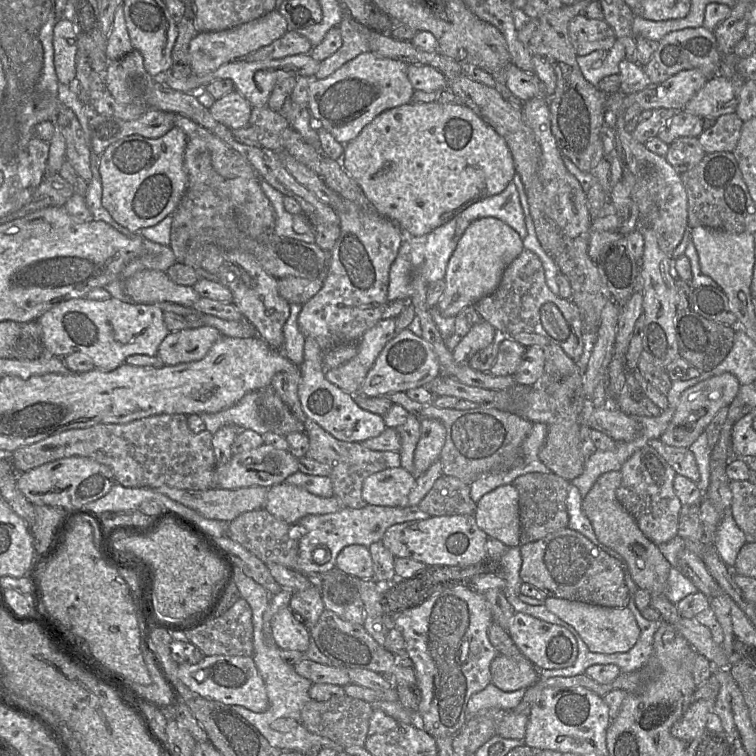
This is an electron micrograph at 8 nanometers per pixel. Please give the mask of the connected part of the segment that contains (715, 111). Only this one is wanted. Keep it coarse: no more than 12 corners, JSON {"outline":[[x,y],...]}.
{"outline":[[718,73],[682,110],[704,118],[736,112],[735,85]]}

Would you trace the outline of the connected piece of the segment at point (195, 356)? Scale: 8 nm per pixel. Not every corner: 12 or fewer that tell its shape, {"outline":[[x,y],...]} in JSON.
{"outline":[[213,326],[170,332],[157,357],[199,361],[221,336]]}

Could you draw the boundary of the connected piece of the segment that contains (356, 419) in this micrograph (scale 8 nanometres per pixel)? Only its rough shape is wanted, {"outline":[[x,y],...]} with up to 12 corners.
{"outline":[[305,338],[298,396],[335,438],[380,435],[384,417],[327,380],[323,351]]}

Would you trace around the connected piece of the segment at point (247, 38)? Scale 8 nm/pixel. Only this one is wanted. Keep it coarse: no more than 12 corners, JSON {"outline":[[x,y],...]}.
{"outline":[[277,10],[189,44],[201,76],[270,45],[288,31]]}

